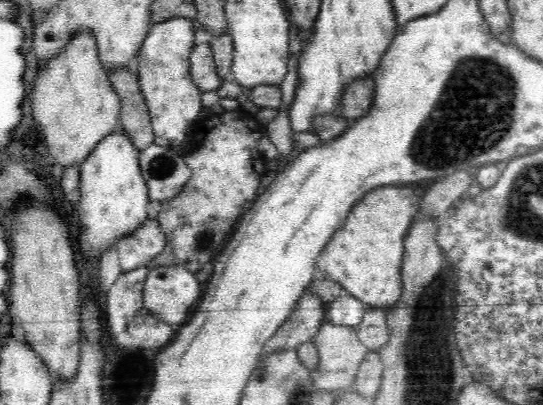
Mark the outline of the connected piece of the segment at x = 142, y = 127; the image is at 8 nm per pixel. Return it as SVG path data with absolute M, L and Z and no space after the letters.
M135 63L109 72L109 79L120 101L118 127L128 135L133 148L141 151L156 137L152 130L146 101L141 93Z

